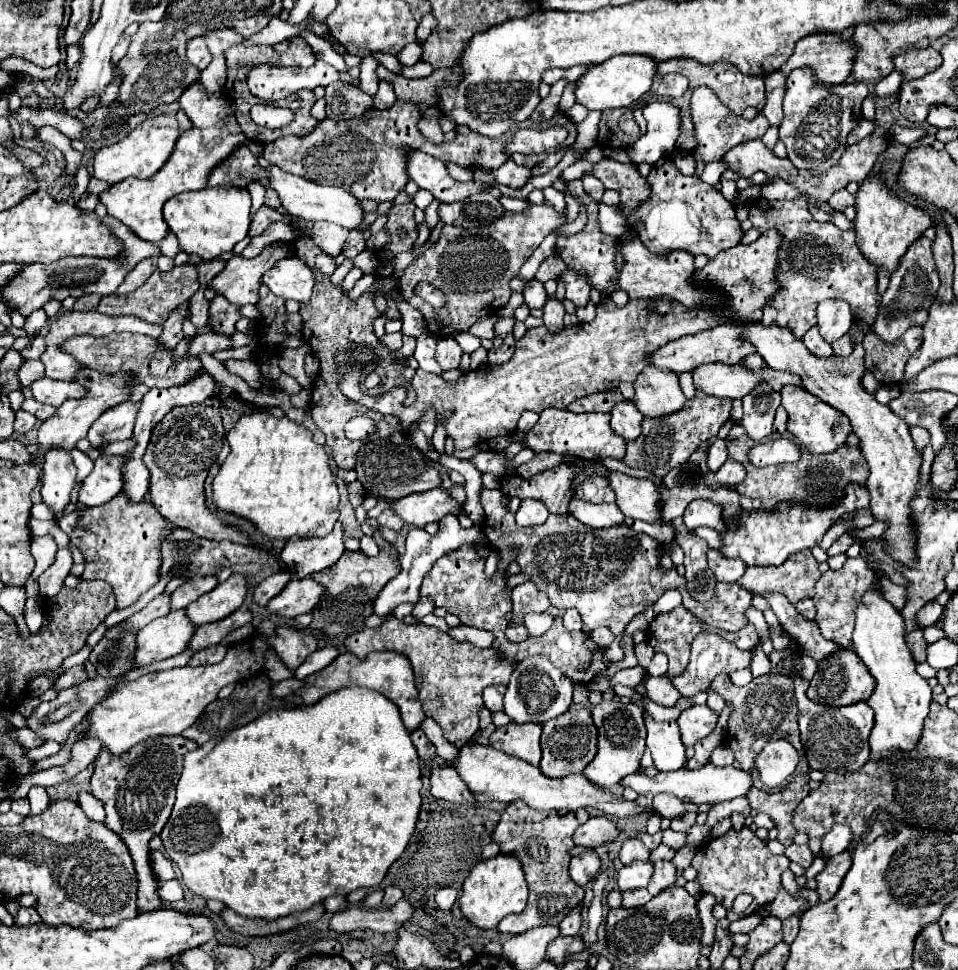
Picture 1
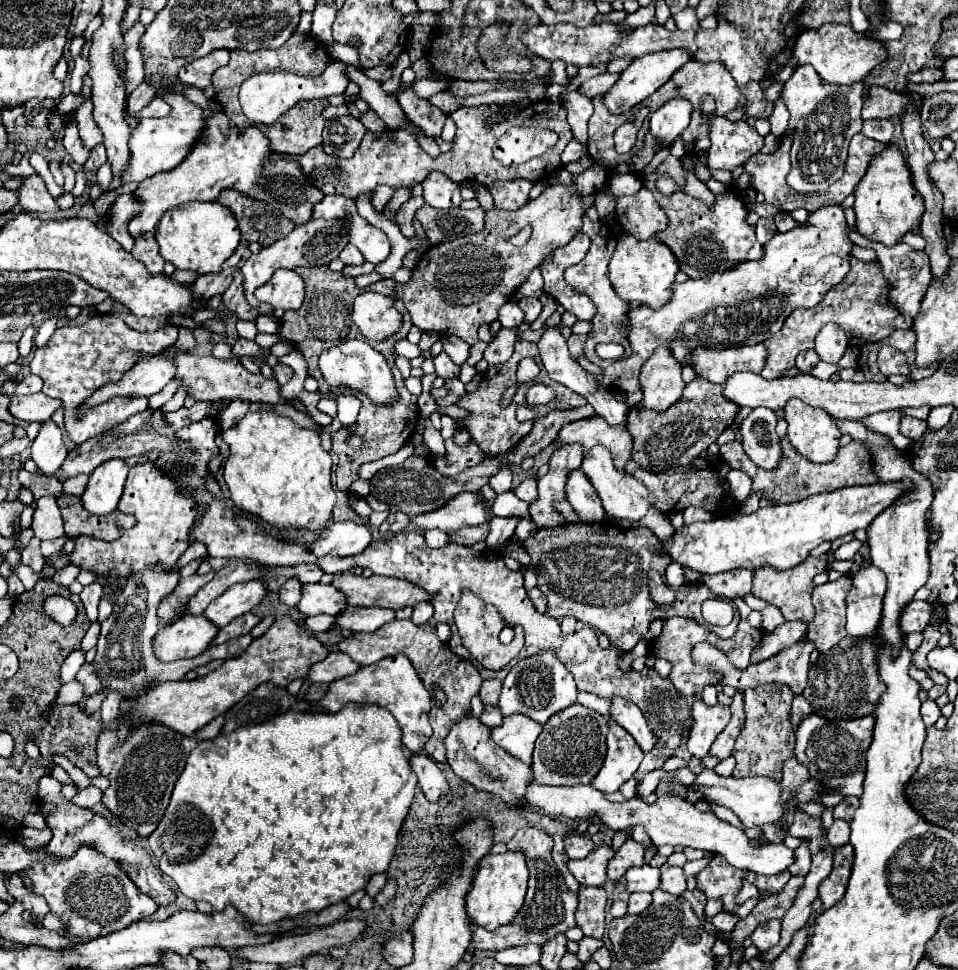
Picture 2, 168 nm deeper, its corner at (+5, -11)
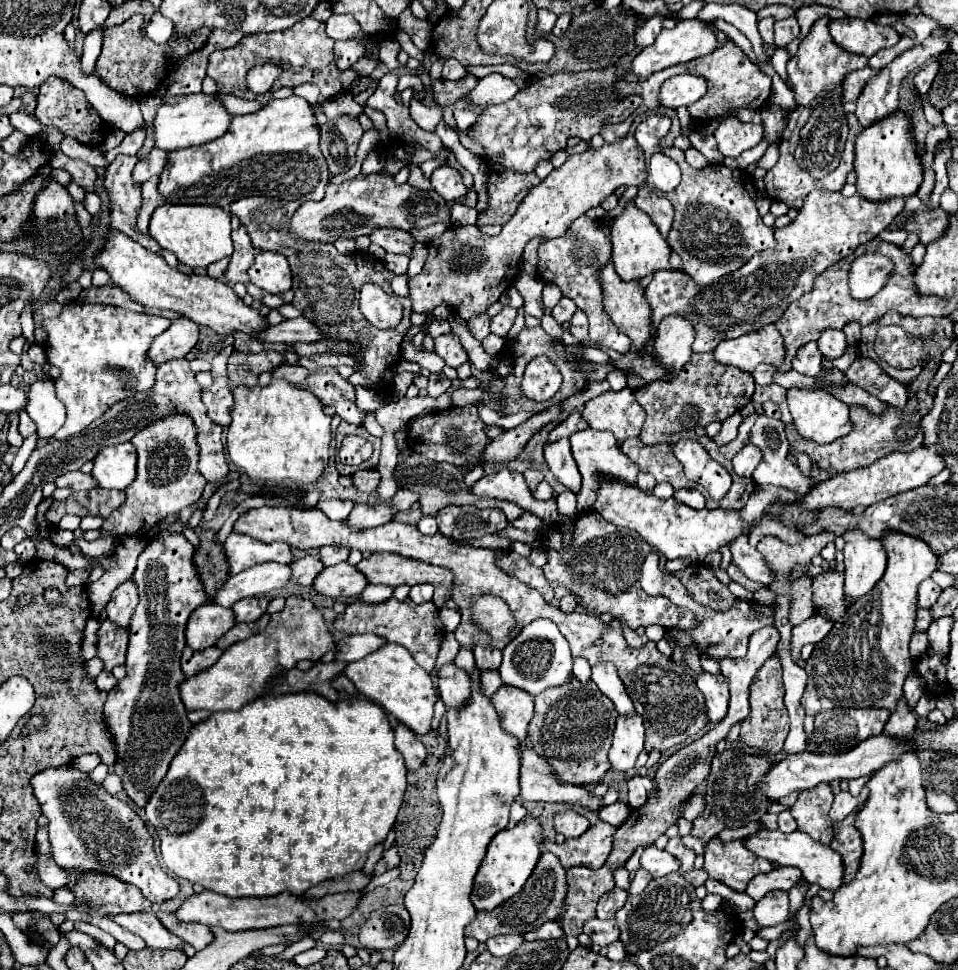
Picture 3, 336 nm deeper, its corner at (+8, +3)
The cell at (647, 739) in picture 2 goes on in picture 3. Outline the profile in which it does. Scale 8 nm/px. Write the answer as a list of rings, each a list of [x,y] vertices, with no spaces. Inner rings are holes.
[[[597,663],[597,665],[593,665],[593,677],[591,679],[599,687],[599,691],[613,701],[613,705],[615,705],[619,715],[627,717],[627,715],[635,713],[633,701],[629,699],[629,695],[625,691],[625,685],[619,679],[617,669],[611,663]]]

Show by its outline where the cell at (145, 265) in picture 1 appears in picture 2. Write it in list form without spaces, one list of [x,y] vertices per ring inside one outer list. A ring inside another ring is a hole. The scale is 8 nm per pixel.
[[[140,235],[140,239],[136,239],[132,255],[136,259],[140,259],[152,273],[162,273],[164,269],[164,259],[158,253],[154,235]]]

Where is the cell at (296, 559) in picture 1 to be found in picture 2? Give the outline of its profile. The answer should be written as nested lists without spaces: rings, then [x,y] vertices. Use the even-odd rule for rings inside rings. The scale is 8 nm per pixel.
[[[354,521],[332,523],[320,533],[318,541],[312,543],[312,553],[316,557],[358,555],[372,543],[372,539],[374,539],[372,529],[364,523],[354,523]]]

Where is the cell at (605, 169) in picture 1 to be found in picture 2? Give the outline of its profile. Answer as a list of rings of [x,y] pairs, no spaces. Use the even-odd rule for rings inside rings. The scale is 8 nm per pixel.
[[[646,187],[632,197],[616,199],[616,219],[620,227],[626,233],[636,235],[636,239],[650,239],[668,225],[664,209]]]

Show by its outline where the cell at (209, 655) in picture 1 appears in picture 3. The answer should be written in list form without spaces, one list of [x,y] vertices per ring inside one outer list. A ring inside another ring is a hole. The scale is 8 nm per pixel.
[[[209,647],[209,649],[203,649],[203,651],[193,651],[193,649],[185,649],[183,651],[183,657],[181,657],[181,669],[183,669],[183,675],[185,677],[191,677],[207,667],[211,667],[219,657],[221,657],[221,649],[217,647]]]

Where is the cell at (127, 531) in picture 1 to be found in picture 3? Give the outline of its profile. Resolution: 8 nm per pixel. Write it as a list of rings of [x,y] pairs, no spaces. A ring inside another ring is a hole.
[[[185,413],[169,415],[169,419],[155,421],[141,429],[131,443],[137,449],[137,477],[133,485],[125,489],[127,503],[107,517],[101,525],[101,539],[113,537],[117,541],[127,537],[137,537],[135,531],[151,531],[169,515],[193,505],[203,489],[205,477],[197,469],[197,441],[193,421]]]

